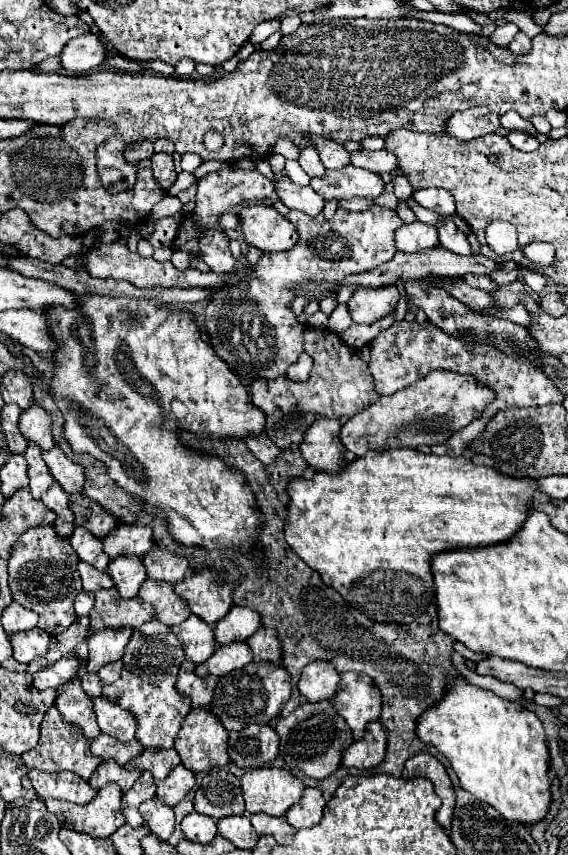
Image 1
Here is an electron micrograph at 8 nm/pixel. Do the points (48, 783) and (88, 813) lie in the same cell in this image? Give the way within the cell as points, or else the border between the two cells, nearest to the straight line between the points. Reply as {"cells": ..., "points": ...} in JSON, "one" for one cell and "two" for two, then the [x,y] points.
{"cells":"two","points":[[45,801],[57,799],[83,805],[91,802],[97,795],[97,791]]}

